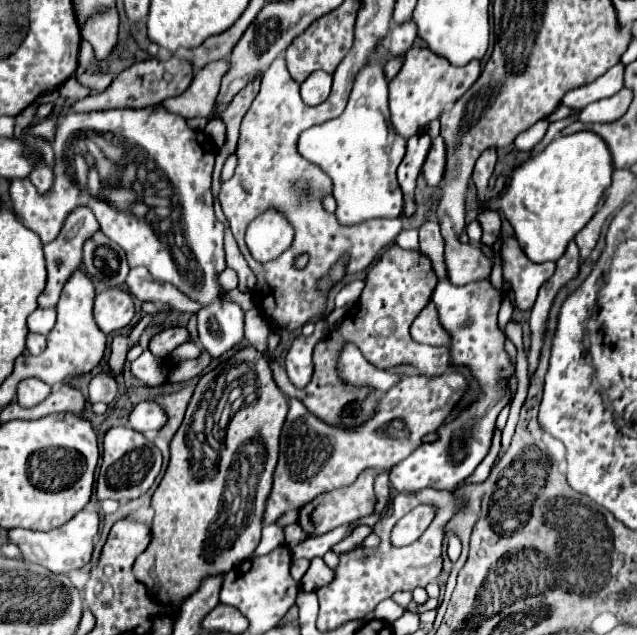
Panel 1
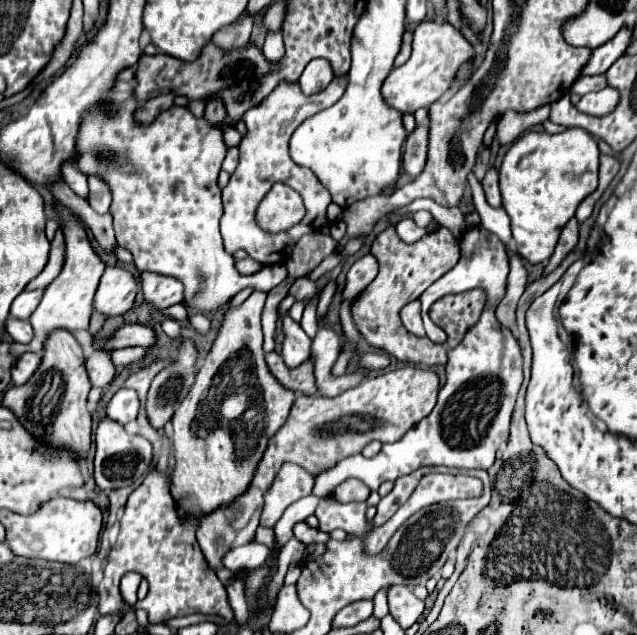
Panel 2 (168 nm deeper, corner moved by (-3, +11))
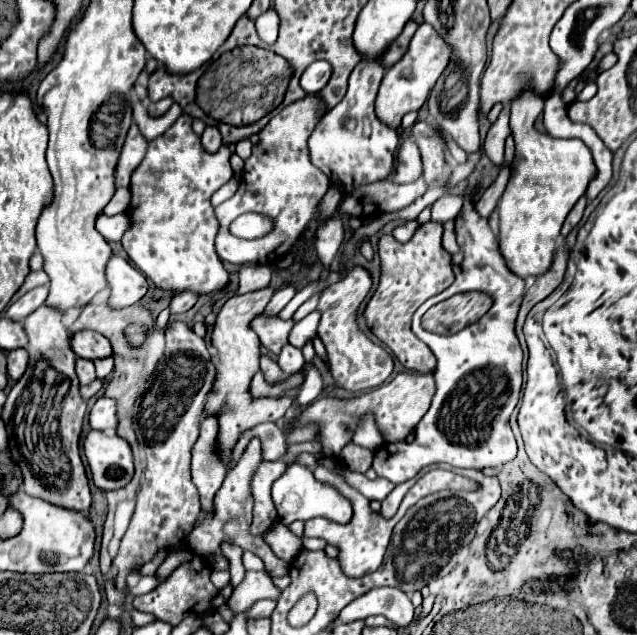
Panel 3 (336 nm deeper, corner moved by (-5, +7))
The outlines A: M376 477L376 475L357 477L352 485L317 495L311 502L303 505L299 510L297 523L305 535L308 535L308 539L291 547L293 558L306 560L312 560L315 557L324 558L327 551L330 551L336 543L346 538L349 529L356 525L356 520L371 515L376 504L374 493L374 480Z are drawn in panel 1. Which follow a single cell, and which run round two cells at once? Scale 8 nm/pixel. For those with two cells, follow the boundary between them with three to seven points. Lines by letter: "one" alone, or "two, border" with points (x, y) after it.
A: two, border (355, 521), (343, 522), (322, 534), (308, 537)

